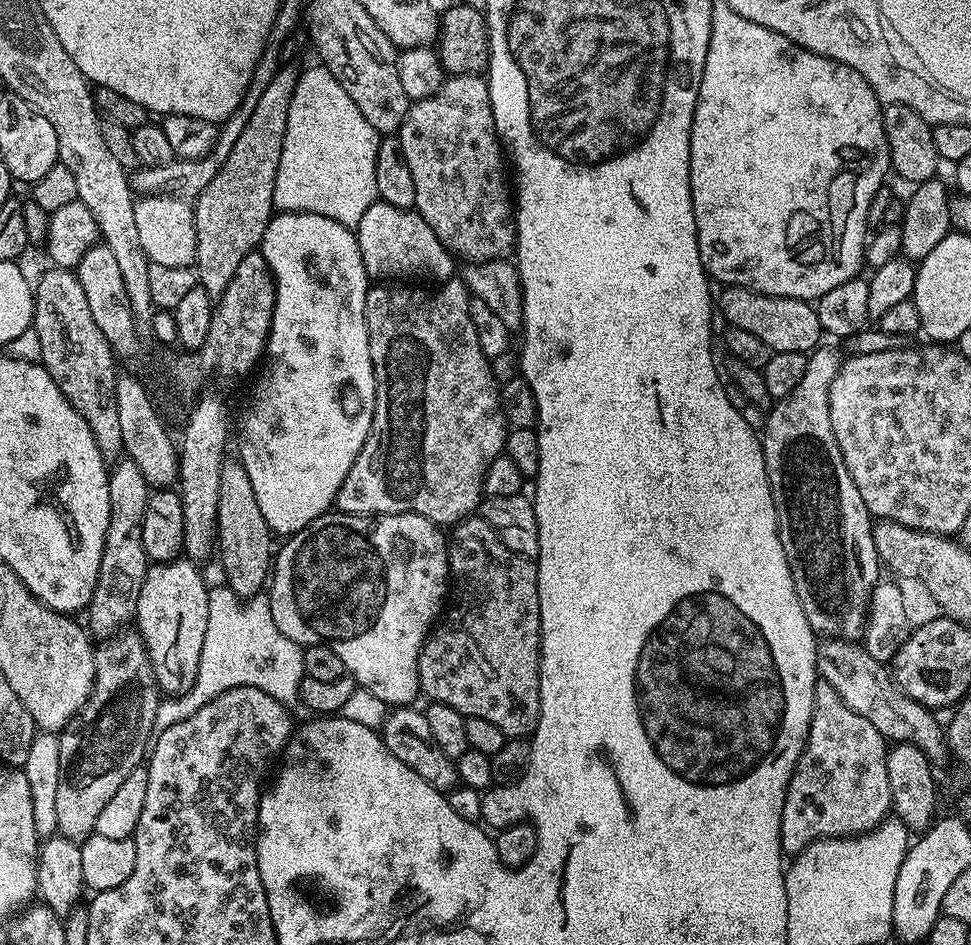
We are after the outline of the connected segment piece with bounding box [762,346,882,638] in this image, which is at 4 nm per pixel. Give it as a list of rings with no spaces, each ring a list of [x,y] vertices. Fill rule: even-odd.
[[[817,347],[808,356],[806,374],[802,374],[802,382],[798,382],[793,392],[771,405],[772,413],[764,424],[764,432],[762,428],[762,443],[782,550],[786,550],[802,610],[813,632],[852,638],[864,631],[868,597],[872,587],[881,579],[882,565],[872,537],[873,517],[866,502],[862,502],[862,494],[858,494],[858,486],[854,486],[854,478],[850,478],[850,470],[846,470],[846,462],[842,458],[842,450],[838,450],[838,438],[834,438],[834,426],[830,422],[830,388],[840,372],[842,357],[834,349],[824,347]]]

